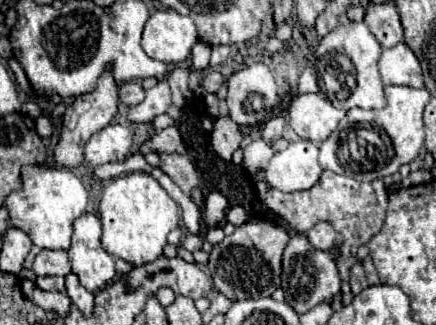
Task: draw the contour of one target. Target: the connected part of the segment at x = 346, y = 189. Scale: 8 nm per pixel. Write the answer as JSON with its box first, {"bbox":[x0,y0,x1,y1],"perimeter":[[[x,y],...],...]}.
{"bbox":[263,170,387,280],"perimeter":[[[325,170],[319,182],[309,190],[281,192],[269,188],[269,194],[263,204],[285,220],[295,232],[305,232],[313,228],[319,220],[331,222],[337,230],[337,246],[341,252],[341,256],[337,258],[337,268],[341,278],[349,280],[349,270],[357,262],[357,248],[369,242],[383,228],[387,212],[387,188],[381,179],[359,182],[349,176],[339,176],[335,172]]]}

